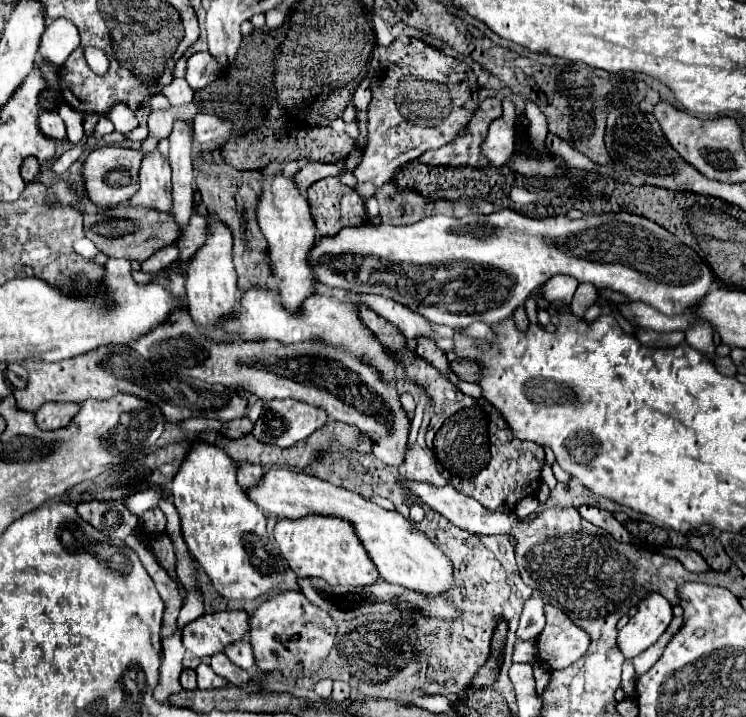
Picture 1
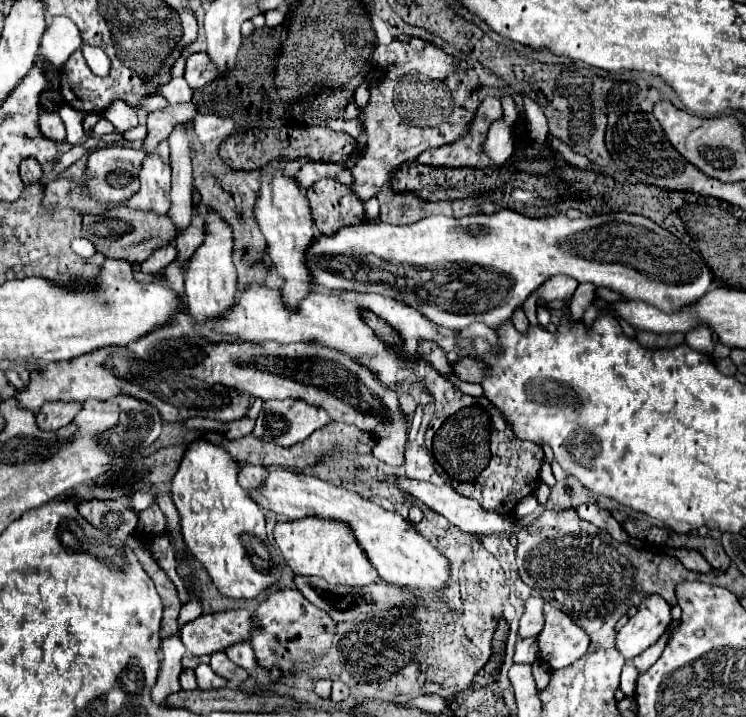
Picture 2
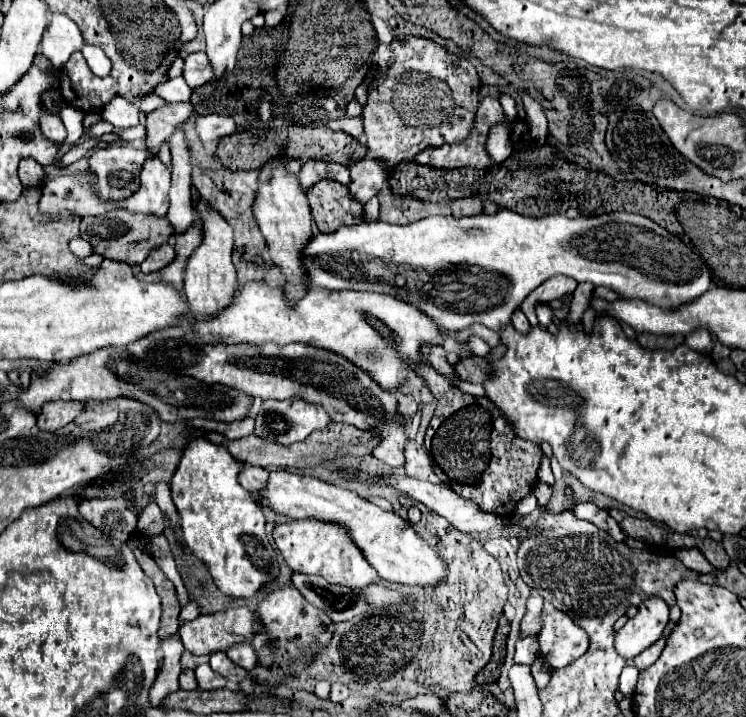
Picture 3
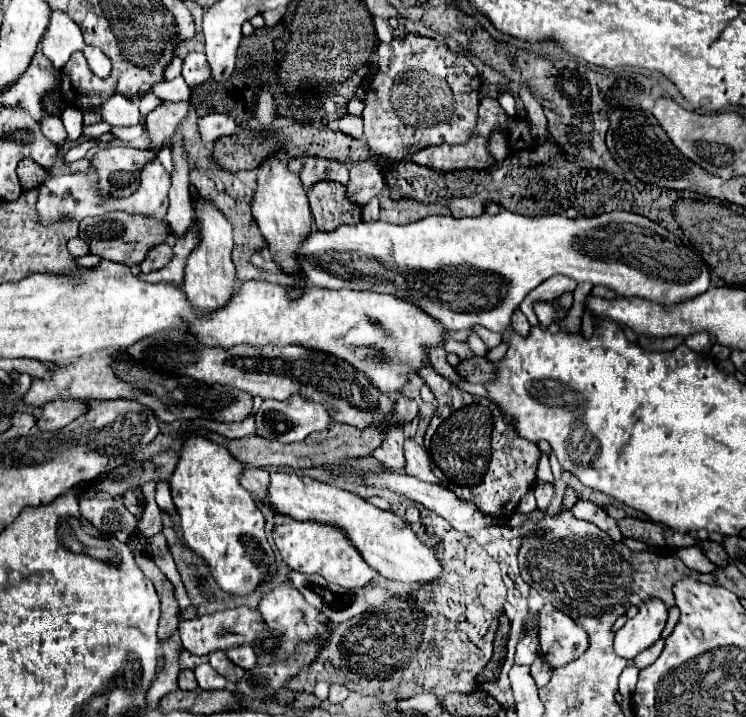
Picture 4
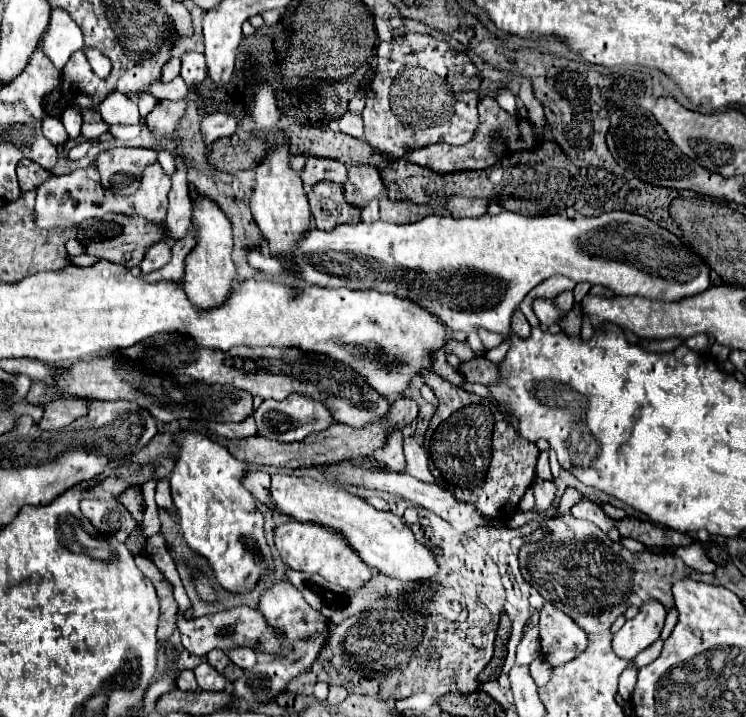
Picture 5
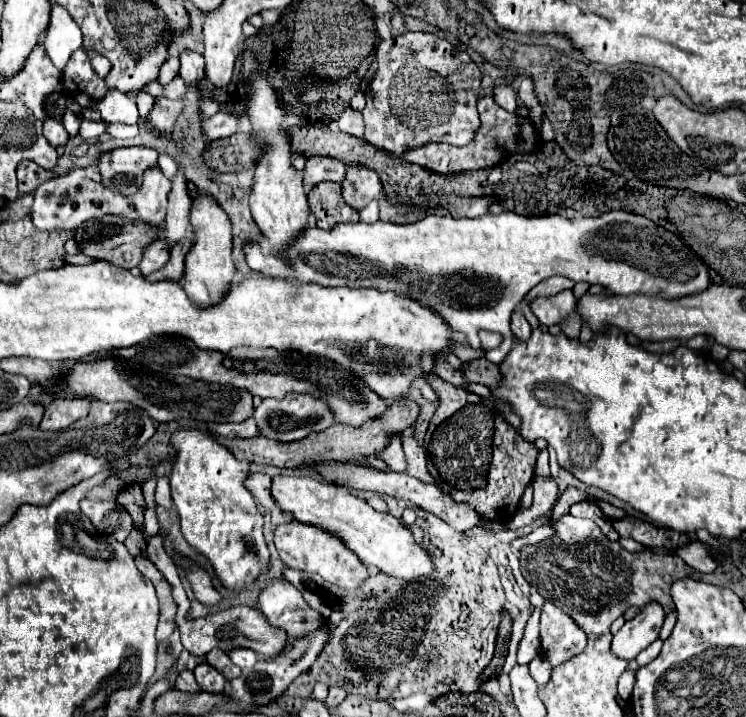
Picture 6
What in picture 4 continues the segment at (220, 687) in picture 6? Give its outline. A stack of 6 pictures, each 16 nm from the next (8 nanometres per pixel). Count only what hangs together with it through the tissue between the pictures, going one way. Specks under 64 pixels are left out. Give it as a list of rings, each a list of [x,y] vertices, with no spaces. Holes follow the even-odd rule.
[[[200,664],[196,670],[196,680],[202,690],[222,690],[226,688],[226,678],[212,670],[210,664]]]

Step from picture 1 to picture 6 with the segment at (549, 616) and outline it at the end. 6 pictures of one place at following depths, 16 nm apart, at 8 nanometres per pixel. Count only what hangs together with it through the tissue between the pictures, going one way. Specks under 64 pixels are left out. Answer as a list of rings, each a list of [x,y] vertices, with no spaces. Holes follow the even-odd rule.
[[[546,602],[540,616],[542,654],[552,666],[560,666],[586,648],[586,634],[560,608]]]

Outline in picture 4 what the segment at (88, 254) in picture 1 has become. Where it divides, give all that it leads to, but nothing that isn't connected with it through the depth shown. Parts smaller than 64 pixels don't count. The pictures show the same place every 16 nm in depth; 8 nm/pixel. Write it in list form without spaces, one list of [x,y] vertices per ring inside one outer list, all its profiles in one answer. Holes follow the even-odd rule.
[[[82,238],[70,240],[67,246],[72,250],[72,254],[76,254],[76,256],[88,256],[90,254],[90,248],[88,248],[88,244]]]

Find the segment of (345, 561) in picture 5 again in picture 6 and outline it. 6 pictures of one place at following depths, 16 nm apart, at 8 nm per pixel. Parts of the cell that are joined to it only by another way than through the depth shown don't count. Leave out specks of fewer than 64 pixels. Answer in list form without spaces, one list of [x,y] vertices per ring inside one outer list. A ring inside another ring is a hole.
[[[292,520],[274,530],[274,544],[286,566],[290,566],[294,570],[320,574],[324,580],[328,580],[344,590],[356,590],[370,576],[366,564],[356,554],[350,552],[350,548],[340,540],[340,536],[330,534],[324,528],[316,528],[312,524],[300,524],[300,522]]]

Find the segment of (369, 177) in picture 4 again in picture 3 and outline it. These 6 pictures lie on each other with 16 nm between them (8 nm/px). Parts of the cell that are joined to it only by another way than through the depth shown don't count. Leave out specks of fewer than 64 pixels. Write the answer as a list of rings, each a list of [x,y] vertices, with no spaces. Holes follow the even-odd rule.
[[[406,36],[402,40],[396,38],[390,44],[380,44],[376,48],[376,64],[378,64],[378,70],[370,82],[370,96],[362,112],[368,154],[364,160],[356,162],[350,168],[352,184],[348,186],[352,196],[356,196],[362,204],[366,204],[382,190],[392,170],[400,162],[414,160],[414,156],[420,154],[424,148],[438,148],[442,144],[454,144],[464,140],[472,130],[476,108],[480,104],[480,98],[478,98],[480,80],[474,66],[464,58],[448,54],[440,44],[432,40]]]

